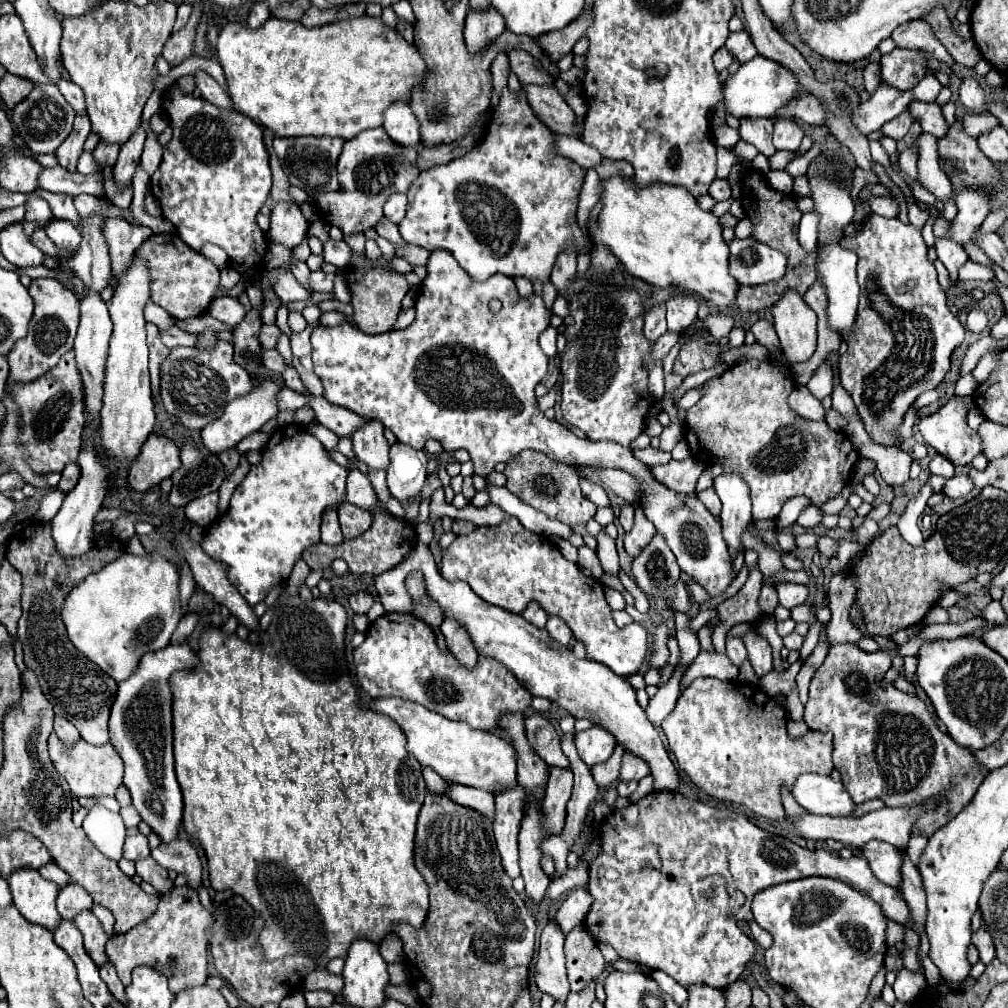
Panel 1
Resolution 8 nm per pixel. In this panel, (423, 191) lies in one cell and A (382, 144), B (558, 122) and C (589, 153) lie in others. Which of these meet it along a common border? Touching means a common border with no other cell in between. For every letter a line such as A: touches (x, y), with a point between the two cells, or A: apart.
A: touches (412, 182)
B: touches (534, 112)
C: touches (565, 156)

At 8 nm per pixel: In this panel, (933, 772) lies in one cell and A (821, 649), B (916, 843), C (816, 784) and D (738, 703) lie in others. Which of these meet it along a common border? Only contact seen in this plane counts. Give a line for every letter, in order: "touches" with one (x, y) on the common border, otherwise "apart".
A: touches (825, 657)
B: touches (920, 835)
C: touches (848, 792)
D: touches (831, 742)

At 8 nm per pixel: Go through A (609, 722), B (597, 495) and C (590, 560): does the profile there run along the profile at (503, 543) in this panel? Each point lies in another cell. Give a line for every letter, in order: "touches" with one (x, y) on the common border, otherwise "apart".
A: touches (476, 593)
B: apart
C: touches (586, 574)

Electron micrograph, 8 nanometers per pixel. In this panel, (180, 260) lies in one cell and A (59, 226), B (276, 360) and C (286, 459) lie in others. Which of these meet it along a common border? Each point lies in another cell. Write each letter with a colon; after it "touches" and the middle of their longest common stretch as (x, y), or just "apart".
A: apart
B: apart
C: apart

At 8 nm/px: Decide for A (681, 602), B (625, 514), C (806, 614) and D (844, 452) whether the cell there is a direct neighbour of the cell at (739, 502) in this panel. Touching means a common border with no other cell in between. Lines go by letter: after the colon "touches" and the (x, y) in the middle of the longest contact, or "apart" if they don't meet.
A: apart
B: apart
C: apart
D: touches (747, 487)

